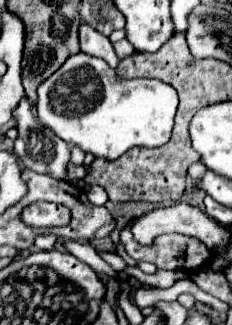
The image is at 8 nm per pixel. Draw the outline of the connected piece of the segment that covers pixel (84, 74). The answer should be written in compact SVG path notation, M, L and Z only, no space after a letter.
M78 52L40 84L36 112L38 122L70 146L78 146L94 158L116 160L132 146L156 148L166 144L176 106L178 94L172 86L148 78L124 80L102 58Z

